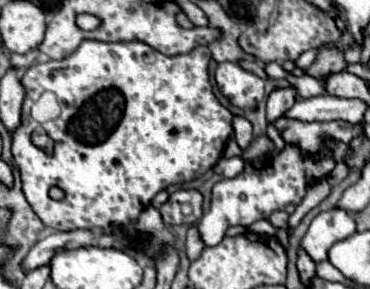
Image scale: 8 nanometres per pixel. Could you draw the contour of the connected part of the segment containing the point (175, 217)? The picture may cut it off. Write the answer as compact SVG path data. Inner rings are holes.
M176 190L160 206L164 224L196 224L202 218L202 194L198 190Z

